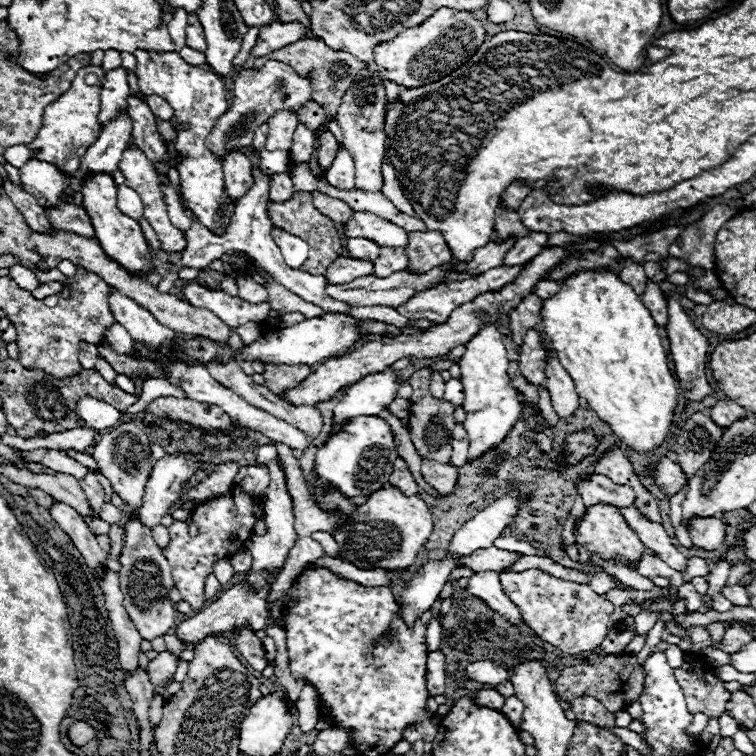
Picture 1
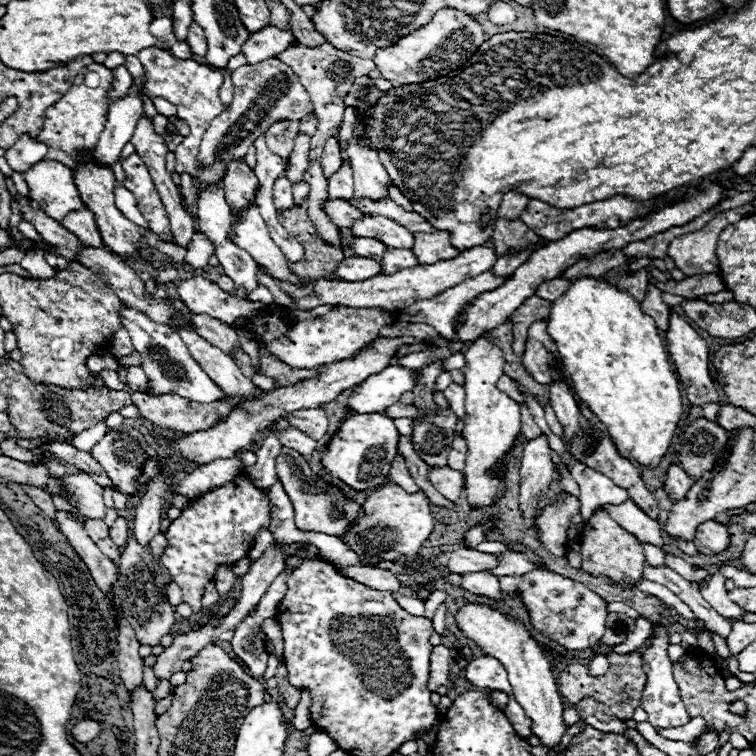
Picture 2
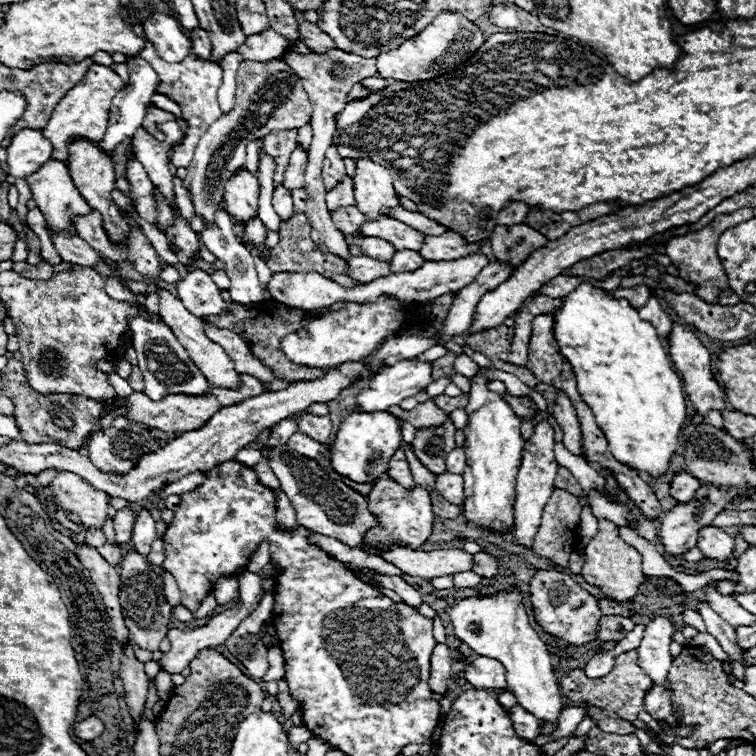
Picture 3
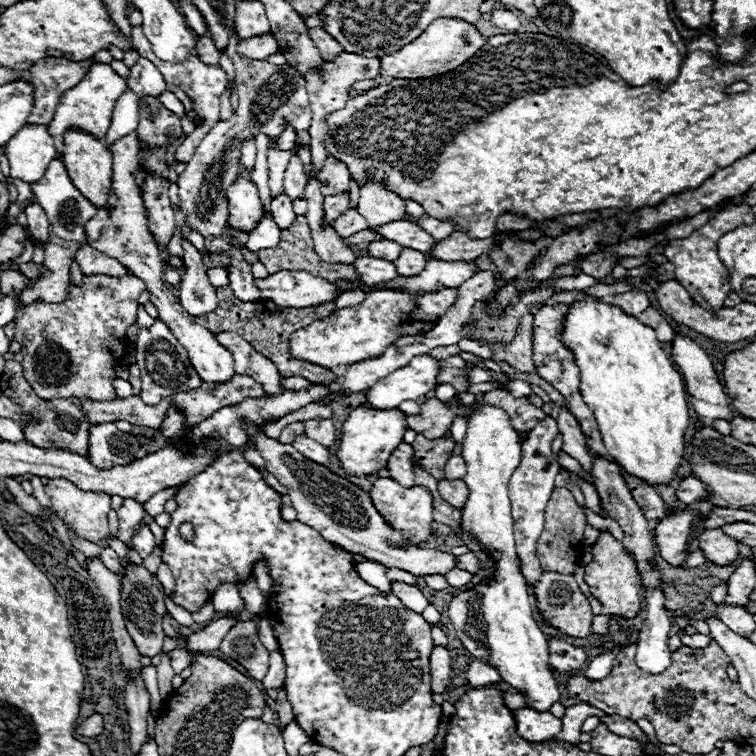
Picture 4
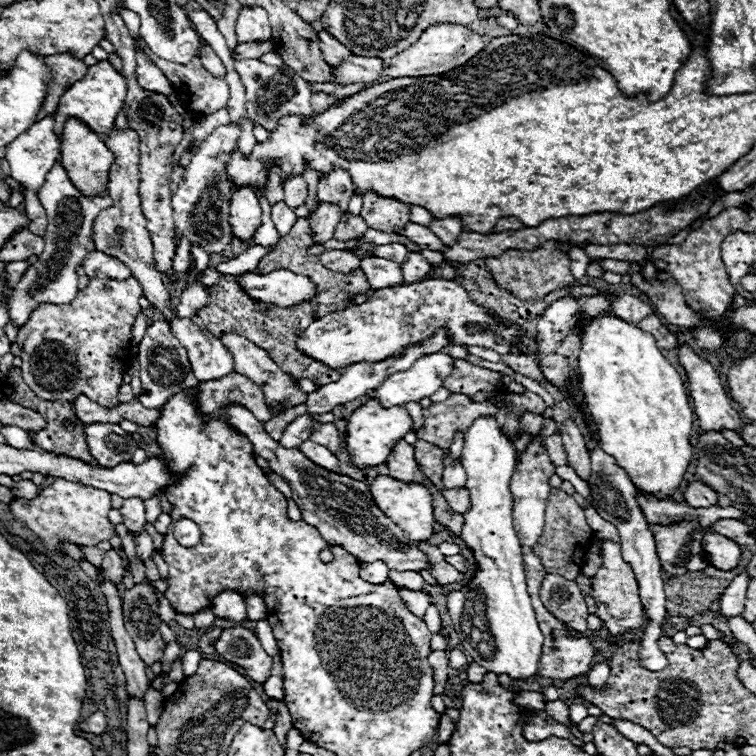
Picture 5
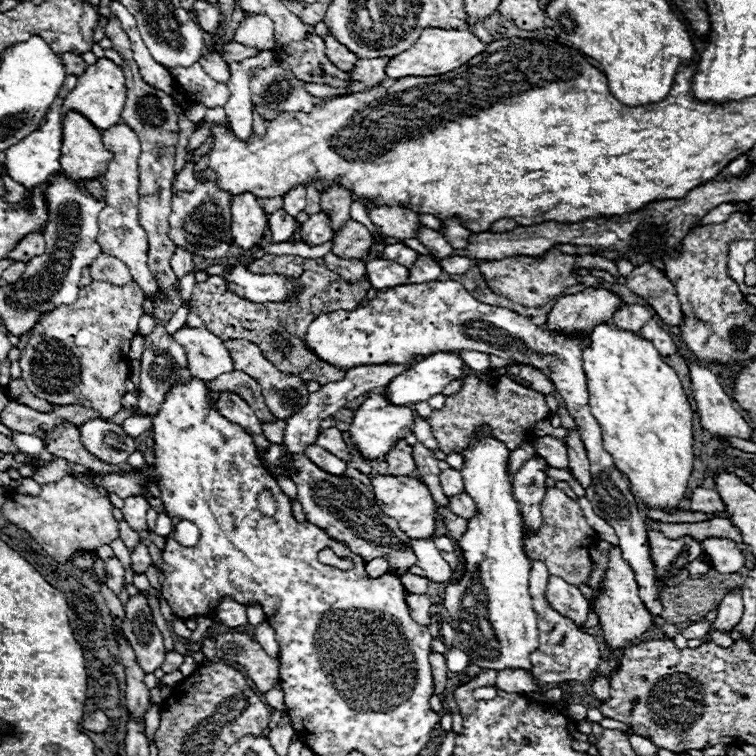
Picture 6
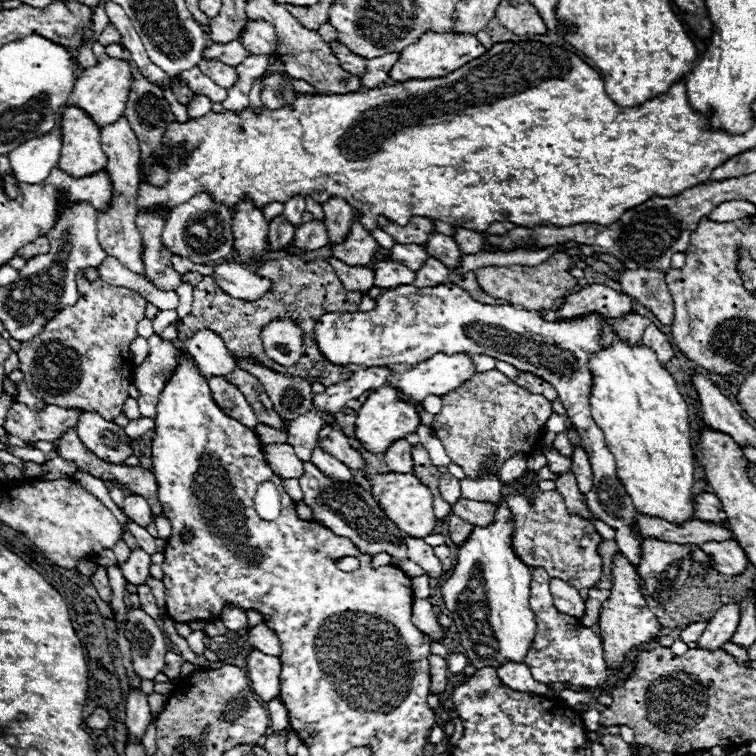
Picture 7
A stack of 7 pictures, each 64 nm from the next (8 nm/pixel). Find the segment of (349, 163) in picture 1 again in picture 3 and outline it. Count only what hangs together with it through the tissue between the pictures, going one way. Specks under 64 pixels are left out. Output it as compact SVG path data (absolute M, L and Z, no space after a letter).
M344 176L340 180L340 184L336 184L326 194L326 204L328 204L328 210L336 210L338 206L352 206L354 204L354 188L352 188L350 176Z

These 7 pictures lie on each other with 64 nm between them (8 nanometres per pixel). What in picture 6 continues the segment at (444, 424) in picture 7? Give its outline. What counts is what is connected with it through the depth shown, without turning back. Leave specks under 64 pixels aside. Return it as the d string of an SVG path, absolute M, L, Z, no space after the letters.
M494 374L494 378L498 380L496 384L480 382L474 376L466 378L464 388L452 396L446 396L444 406L440 410L432 410L432 414L428 416L432 434L444 454L448 454L454 448L464 450L470 444L476 428L482 424L490 424L494 436L500 442L504 442L508 450L516 450L524 440L530 438L532 434L530 428L534 426L534 422L544 420L548 416L550 408L546 406L546 400L542 394L522 388L520 384L516 384L514 380L506 376Z

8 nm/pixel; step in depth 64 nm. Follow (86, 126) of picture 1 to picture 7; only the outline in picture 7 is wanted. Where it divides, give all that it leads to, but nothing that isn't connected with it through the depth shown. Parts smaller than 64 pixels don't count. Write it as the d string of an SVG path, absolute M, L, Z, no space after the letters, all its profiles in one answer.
M102 54L102 56L98 56L98 62L94 66L82 70L82 74L76 82L76 88L72 90L72 96L68 96L68 104L64 104L64 108L76 106L76 108L84 110L100 128L114 124L126 108L130 82L132 82L130 64L124 60L116 60L116 58Z

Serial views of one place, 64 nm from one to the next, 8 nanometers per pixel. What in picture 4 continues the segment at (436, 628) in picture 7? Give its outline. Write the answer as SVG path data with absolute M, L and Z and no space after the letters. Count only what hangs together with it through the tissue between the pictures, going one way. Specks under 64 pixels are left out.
M390 582L390 586L392 586L392 592L394 592L408 608L412 608L414 612L422 612L422 610L430 604L416 586L410 586L410 584L404 584L404 582Z

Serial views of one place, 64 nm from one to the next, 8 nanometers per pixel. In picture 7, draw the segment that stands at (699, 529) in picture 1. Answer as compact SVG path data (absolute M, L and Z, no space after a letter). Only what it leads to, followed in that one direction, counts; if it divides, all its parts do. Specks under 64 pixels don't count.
M722 540L722 542L704 542L700 546L704 552L712 556L712 568L726 576L738 576L748 566L748 556L740 548L736 540Z

